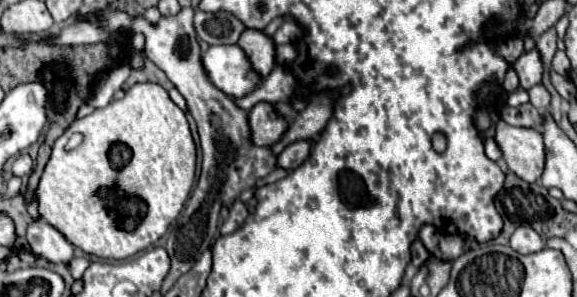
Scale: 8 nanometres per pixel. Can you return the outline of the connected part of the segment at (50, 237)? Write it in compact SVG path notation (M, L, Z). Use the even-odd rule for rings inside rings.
M36 219L28 225L26 239L32 253L38 257L44 257L52 263L68 263L72 259L74 245L44 219Z

